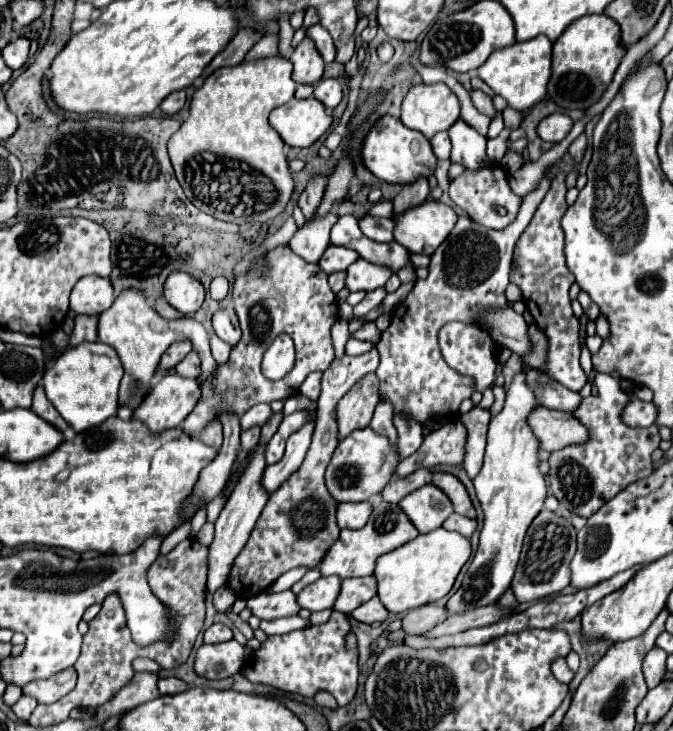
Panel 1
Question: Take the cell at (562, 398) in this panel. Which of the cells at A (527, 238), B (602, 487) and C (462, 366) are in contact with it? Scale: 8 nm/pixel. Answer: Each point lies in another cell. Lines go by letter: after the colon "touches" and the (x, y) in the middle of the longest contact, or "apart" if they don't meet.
A: touches (556, 381)
B: touches (578, 406)
C: apart

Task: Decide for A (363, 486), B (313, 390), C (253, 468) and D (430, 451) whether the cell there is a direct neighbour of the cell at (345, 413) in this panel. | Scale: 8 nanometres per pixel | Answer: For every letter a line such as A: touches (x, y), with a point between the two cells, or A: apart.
A: touches (354, 431)
B: apart
C: apart
D: apart

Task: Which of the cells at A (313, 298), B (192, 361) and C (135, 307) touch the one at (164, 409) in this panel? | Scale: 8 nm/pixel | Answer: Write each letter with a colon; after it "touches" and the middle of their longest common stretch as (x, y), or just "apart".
A: touches (195, 404)
B: touches (183, 376)
C: touches (144, 399)

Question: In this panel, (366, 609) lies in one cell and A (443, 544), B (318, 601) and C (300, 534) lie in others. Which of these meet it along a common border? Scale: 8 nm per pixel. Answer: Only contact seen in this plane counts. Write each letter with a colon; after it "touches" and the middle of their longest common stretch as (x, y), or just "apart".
A: touches (382, 604)
B: apart
C: apart

